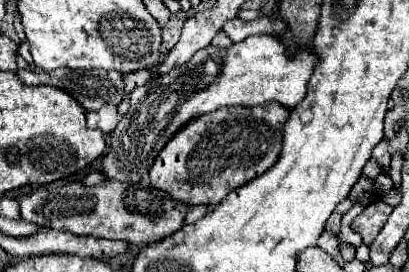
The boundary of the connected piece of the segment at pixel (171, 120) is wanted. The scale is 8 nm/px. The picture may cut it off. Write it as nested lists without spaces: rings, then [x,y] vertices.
[[[253,35],[233,43],[229,49],[205,47],[187,63],[131,91],[129,113],[123,115],[115,131],[105,137],[109,149],[99,171],[109,181],[141,181],[159,151],[189,121],[231,105],[253,107],[277,101],[293,109],[293,105],[305,97],[309,73],[313,73],[313,51],[301,53],[297,61],[289,61],[285,49],[281,49],[281,41],[273,35]]]

